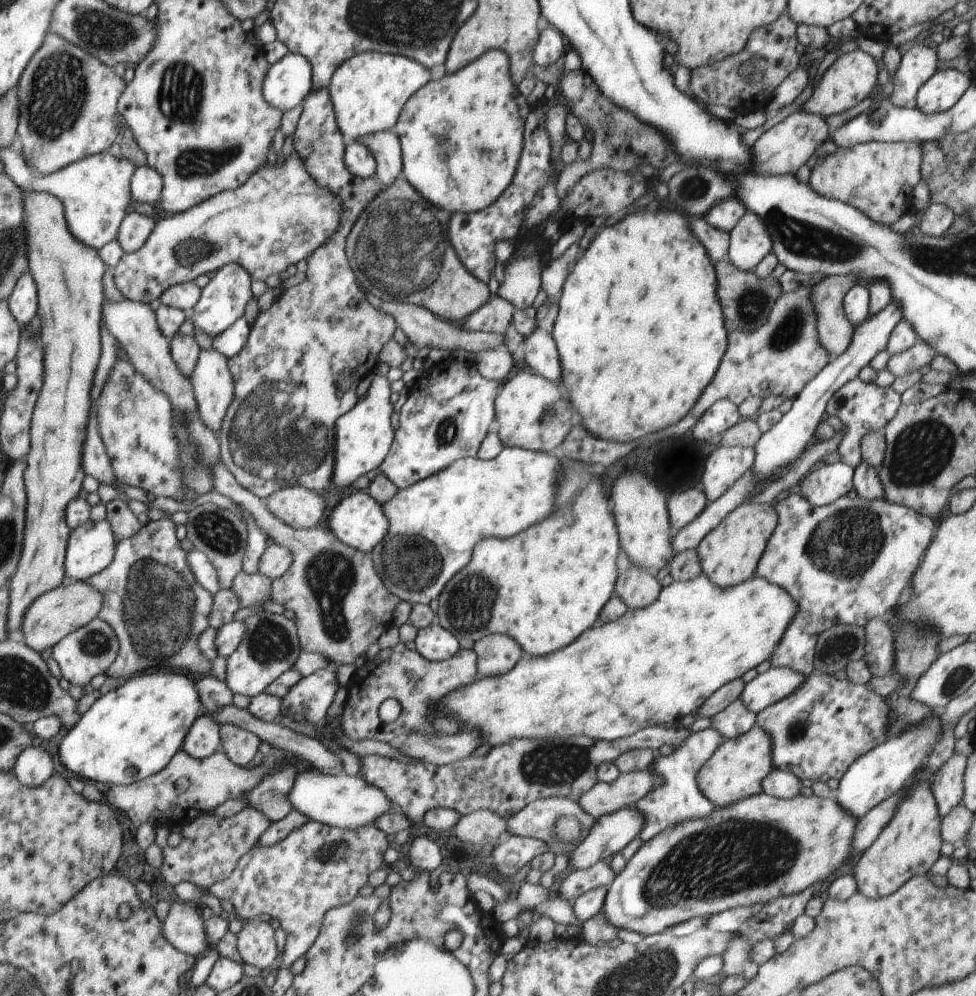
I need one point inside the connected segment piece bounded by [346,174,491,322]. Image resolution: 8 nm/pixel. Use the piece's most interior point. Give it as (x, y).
(401, 243)

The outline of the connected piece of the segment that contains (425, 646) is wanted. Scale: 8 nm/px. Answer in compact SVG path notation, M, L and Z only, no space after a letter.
M438 621L417 629L416 650L429 661L445 661L459 651L458 639Z

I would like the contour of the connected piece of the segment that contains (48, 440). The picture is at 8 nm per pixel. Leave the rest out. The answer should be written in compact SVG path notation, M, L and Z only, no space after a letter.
M23 190L24 219L23 233L26 236L28 252L28 272L37 286L38 310L41 322L41 342L46 354L46 378L39 402L36 403L31 424L31 451L26 455L26 490L27 512L26 531L23 535L23 552L15 574L9 581L8 634L21 628L28 608L46 592L62 586L64 580L64 550L70 542L71 529L67 523L68 504L76 499L83 488L84 469L82 468L82 446L86 440L86 426L90 416L90 390L96 374L96 366L102 355L103 335L100 332L100 320L103 318L102 276L107 267L100 259L98 251L82 244L72 236L68 228L67 214L63 201L46 191Z

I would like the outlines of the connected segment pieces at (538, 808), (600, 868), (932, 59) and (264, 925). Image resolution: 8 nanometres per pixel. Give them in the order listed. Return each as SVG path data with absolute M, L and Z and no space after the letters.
M568 796L541 798L507 819L509 835L554 844L554 824L562 816L574 816L582 826L582 834L588 834L596 822L588 812L580 808L577 800Z
M606 859L590 866L587 870L574 869L568 872L568 876L560 884L557 894L561 899L572 904L575 899L586 891L602 886L609 887L616 877L616 872L612 870L610 863L610 860Z
M918 41L901 56L900 64L892 76L894 89L888 97L889 101L900 108L913 105L918 89L932 78L939 67L936 48Z
M258 917L245 921L242 930L236 934L236 944L238 952L244 964L254 965L261 971L270 968L278 956L278 946L276 946L276 924L274 922L262 921Z

